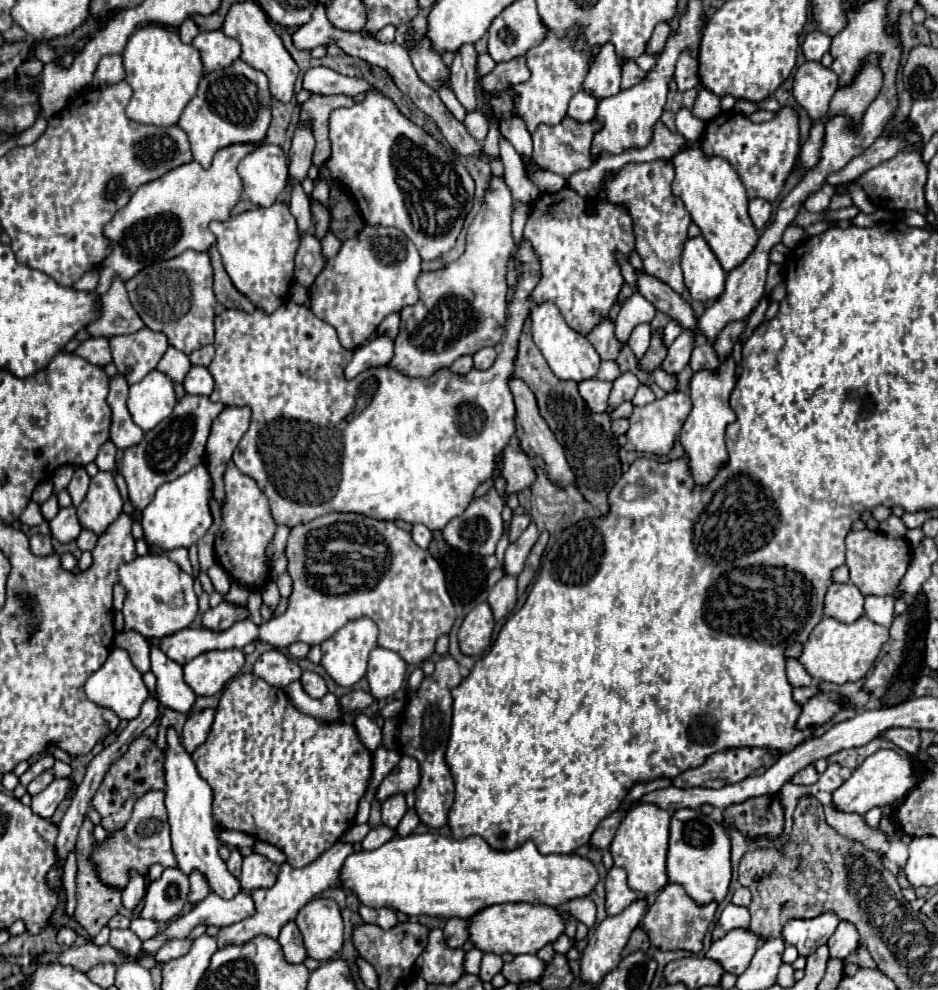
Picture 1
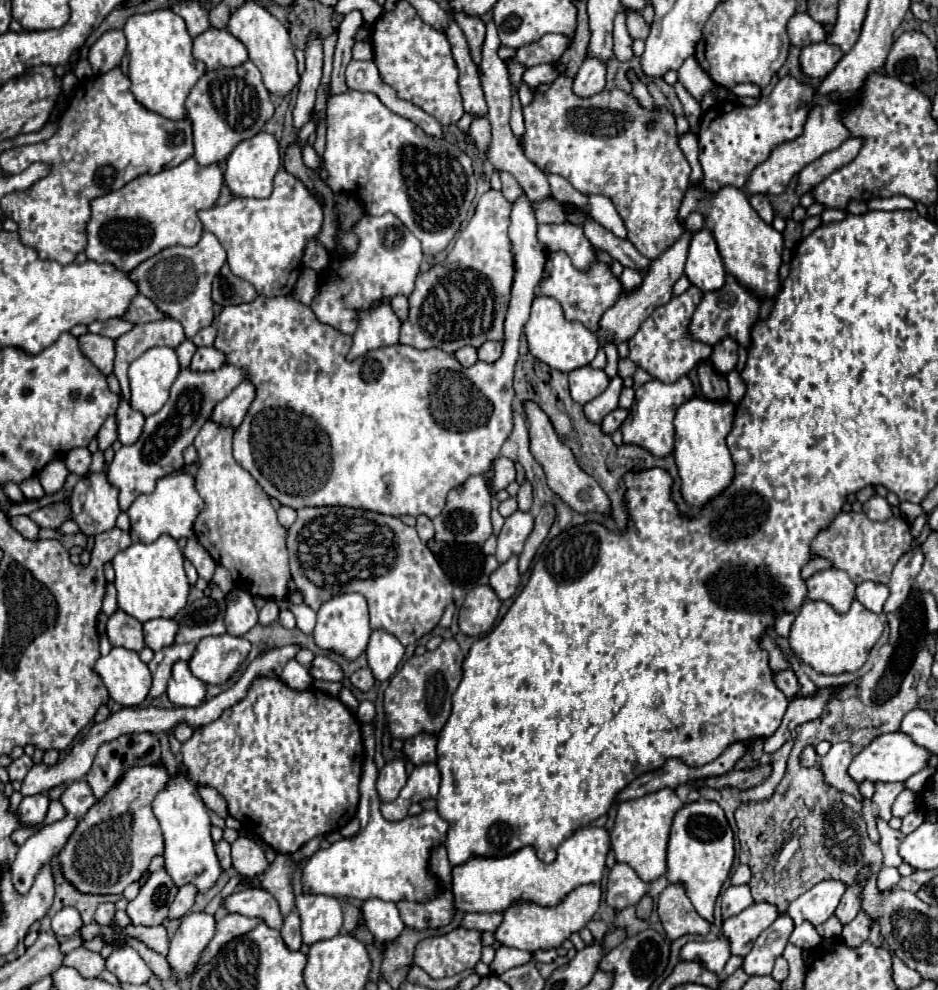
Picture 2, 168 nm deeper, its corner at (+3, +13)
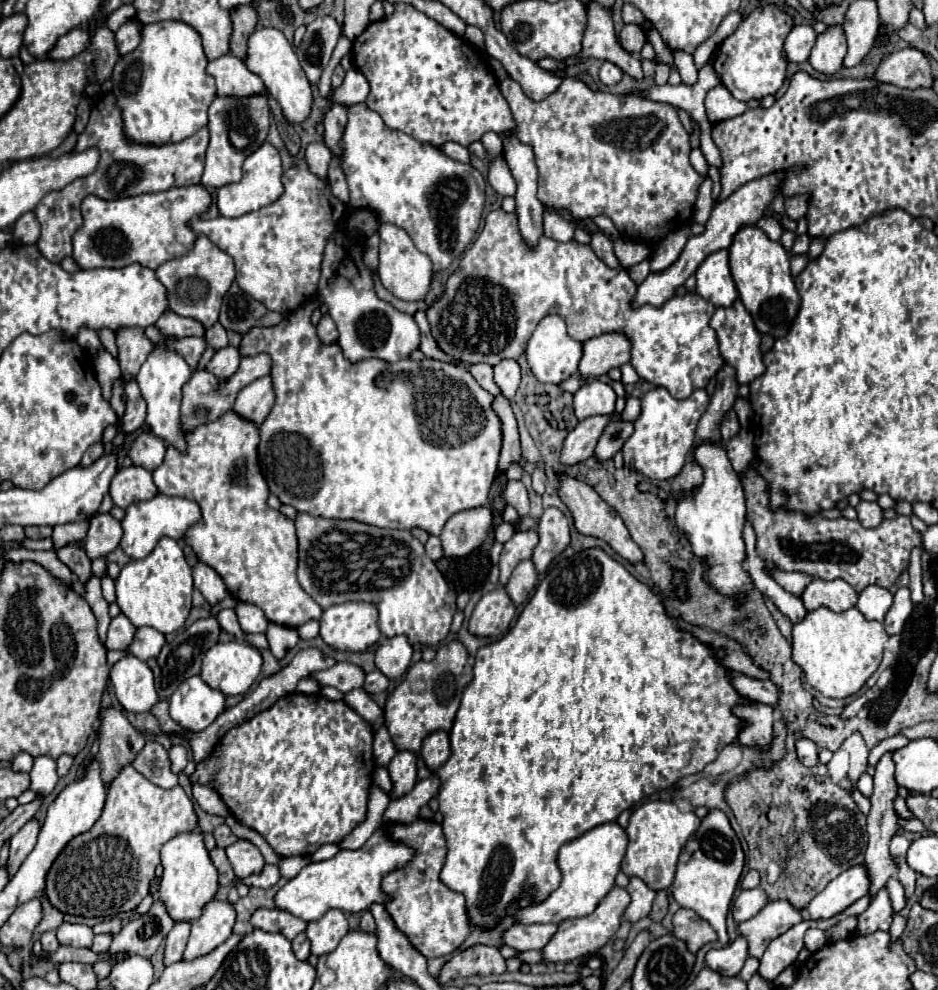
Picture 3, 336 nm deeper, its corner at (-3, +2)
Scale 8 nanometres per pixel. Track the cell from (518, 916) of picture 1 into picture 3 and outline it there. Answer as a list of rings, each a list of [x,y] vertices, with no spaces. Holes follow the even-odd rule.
[[[614,886],[612,892],[602,900],[602,904],[592,914],[588,914],[584,918],[564,920],[560,924],[556,936],[542,950],[544,962],[572,962],[572,960],[582,958],[586,954],[596,954],[618,932],[618,928],[620,928],[620,924],[624,920],[624,910],[628,908],[628,904],[630,904],[630,894],[624,888]]]

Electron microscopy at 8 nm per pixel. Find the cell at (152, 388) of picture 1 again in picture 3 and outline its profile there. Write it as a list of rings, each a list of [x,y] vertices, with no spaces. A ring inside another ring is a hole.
[[[166,346],[154,348],[154,352],[146,358],[146,362],[142,364],[142,368],[136,376],[136,382],[142,390],[142,396],[148,402],[146,424],[152,428],[152,432],[158,438],[162,438],[166,444],[171,444],[182,453],[186,451],[186,442],[182,430],[178,426],[178,422],[180,422],[180,402],[182,402],[182,386],[190,380],[190,376],[192,376],[192,370],[184,362],[184,358],[176,350],[170,350]]]

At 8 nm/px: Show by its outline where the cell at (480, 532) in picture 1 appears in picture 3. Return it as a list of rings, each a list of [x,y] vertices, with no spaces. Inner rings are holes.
[[[488,506],[472,508],[454,514],[440,534],[444,556],[446,558],[462,558],[476,550],[488,536],[492,526],[492,514]]]

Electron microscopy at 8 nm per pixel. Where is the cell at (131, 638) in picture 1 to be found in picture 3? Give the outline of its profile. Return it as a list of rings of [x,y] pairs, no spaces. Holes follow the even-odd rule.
[[[120,614],[110,622],[108,638],[106,638],[104,646],[108,650],[126,650],[130,646],[130,642],[134,640],[134,634],[136,634],[136,626],[124,614]]]

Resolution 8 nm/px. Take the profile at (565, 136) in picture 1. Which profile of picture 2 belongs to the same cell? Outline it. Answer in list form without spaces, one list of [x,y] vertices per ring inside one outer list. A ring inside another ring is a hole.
[[[558,75],[558,79],[556,79],[556,81],[552,83],[552,87],[548,89],[548,93],[536,95],[534,101],[532,101],[528,107],[524,107],[522,111],[524,111],[524,123],[526,123],[526,133],[524,133],[524,141],[522,141],[524,155],[526,155],[532,163],[536,163],[542,171],[546,171],[546,173],[558,173],[558,175],[562,175],[564,179],[568,179],[580,193],[584,193],[584,195],[598,193],[598,195],[608,197],[608,199],[614,203],[618,215],[622,217],[622,221],[624,221],[624,225],[626,225],[626,229],[628,229],[628,241],[630,241],[644,257],[648,257],[650,261],[656,259],[656,257],[660,257],[660,253],[664,253],[664,249],[672,247],[672,245],[682,237],[684,225],[678,221],[678,209],[680,209],[680,205],[682,205],[684,191],[686,191],[688,185],[690,185],[690,165],[688,165],[684,153],[682,153],[680,147],[678,147],[678,133],[676,133],[676,123],[674,123],[674,115],[672,115],[672,113],[668,113],[666,109],[646,111],[646,109],[642,109],[642,107],[636,103],[636,99],[634,99],[632,95],[628,95],[628,93],[624,93],[624,91],[620,91],[620,89],[600,91],[600,93],[596,93],[596,95],[592,95],[592,97],[586,97],[586,99],[584,99],[584,97],[576,97],[576,95],[572,93],[572,79],[570,79],[570,77],[564,77],[564,75]],[[648,121],[654,121],[652,131],[648,129]]]

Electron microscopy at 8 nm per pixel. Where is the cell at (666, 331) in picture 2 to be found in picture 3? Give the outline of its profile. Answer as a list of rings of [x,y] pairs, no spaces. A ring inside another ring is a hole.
[[[502,208],[486,216],[484,230],[464,252],[461,261],[458,270],[448,278],[444,296],[430,306],[426,316],[438,346],[448,356],[464,362],[466,366],[478,362],[496,366],[504,358],[518,358],[524,352],[536,324],[548,314],[562,316],[568,324],[568,334],[578,342],[586,342],[588,338],[600,334],[610,334],[610,328],[612,332],[624,334],[632,344],[630,364],[634,366],[638,376],[656,386],[664,386],[678,400],[688,398],[698,388],[706,388],[708,380],[724,364],[718,352],[716,332],[708,324],[716,310],[710,302],[702,300],[698,294],[686,294],[670,298],[660,308],[650,304],[634,308],[632,302],[636,296],[636,282],[628,276],[626,270],[606,266],[590,246],[578,244],[576,240],[556,242],[542,236],[542,240],[538,240],[534,248],[526,248],[526,242],[518,232],[516,214],[508,214]]]

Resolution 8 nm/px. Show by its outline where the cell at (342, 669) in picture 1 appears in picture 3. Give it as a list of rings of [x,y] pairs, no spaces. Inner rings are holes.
[[[362,600],[330,606],[320,618],[320,636],[336,650],[364,652],[382,638],[378,628],[378,608]]]

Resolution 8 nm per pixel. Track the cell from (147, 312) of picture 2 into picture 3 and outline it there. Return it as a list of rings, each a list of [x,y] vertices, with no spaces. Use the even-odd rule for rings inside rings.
[[[168,310],[160,316],[160,320],[156,322],[156,326],[168,334],[168,336],[178,336],[178,338],[184,338],[184,336],[198,336],[198,338],[204,338],[204,328],[202,324],[198,324],[198,320],[192,320],[192,318],[184,318],[184,316],[178,316],[176,312]]]

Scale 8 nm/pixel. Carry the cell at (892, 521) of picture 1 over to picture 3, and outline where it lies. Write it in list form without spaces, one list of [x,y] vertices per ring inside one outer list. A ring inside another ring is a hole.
[[[860,502],[856,506],[856,514],[858,514],[858,520],[864,528],[874,528],[882,522],[882,508],[876,504],[876,502]]]

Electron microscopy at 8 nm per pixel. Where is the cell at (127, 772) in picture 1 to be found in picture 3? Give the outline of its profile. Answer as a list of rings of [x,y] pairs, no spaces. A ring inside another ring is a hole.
[[[100,708],[98,722],[98,760],[102,764],[102,780],[110,784],[120,768],[128,766],[134,756],[144,748],[146,738],[116,708]]]

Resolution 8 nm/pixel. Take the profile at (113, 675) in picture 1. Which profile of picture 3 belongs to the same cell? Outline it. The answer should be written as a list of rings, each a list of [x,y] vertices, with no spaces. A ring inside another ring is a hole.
[[[126,656],[116,662],[110,680],[118,702],[128,712],[148,712],[158,702],[156,686],[152,686],[152,670],[136,656]]]

